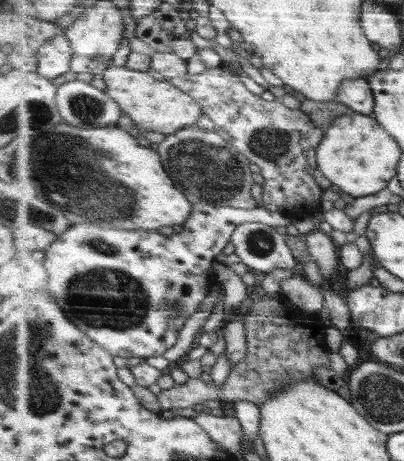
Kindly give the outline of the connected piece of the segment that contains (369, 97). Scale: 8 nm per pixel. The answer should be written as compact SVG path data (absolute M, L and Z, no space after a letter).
M355 78L342 83L336 101L369 116L374 115L374 110L376 110L375 93L368 79Z

